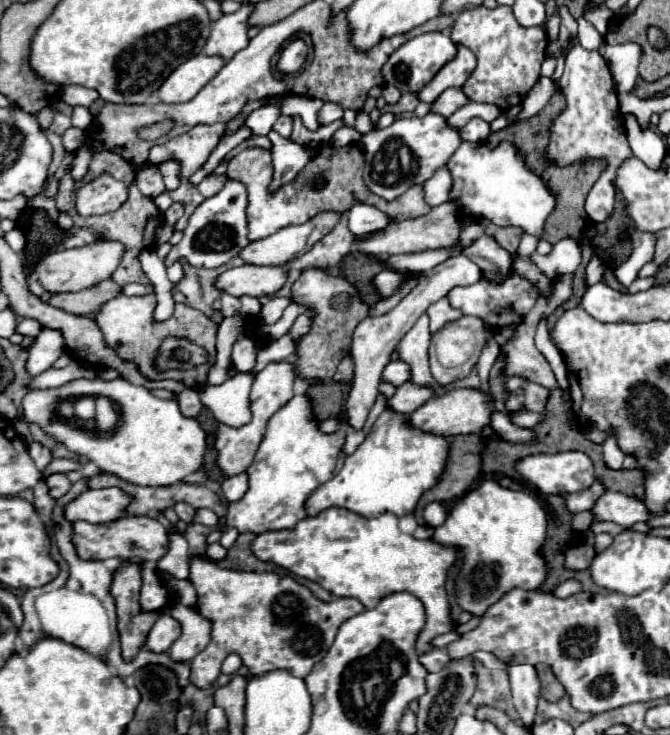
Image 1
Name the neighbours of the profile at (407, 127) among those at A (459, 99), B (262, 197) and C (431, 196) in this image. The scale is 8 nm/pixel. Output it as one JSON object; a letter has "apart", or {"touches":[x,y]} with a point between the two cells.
{"A":{"touches":[439,114]},"B":{"touches":[363,172]},"C":{"touches":[431,175]}}

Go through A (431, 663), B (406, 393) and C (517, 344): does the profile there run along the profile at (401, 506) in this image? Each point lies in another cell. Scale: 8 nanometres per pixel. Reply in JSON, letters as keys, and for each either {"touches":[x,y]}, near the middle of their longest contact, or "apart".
{"A":"apart","B":{"touches":[395,412]},"C":"apart"}

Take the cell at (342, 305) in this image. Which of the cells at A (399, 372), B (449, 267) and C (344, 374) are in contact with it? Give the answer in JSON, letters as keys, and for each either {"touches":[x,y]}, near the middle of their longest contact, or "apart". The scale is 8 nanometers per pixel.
{"A":"apart","B":{"touches":[351,333]},"C":{"touches":[338,365]}}

